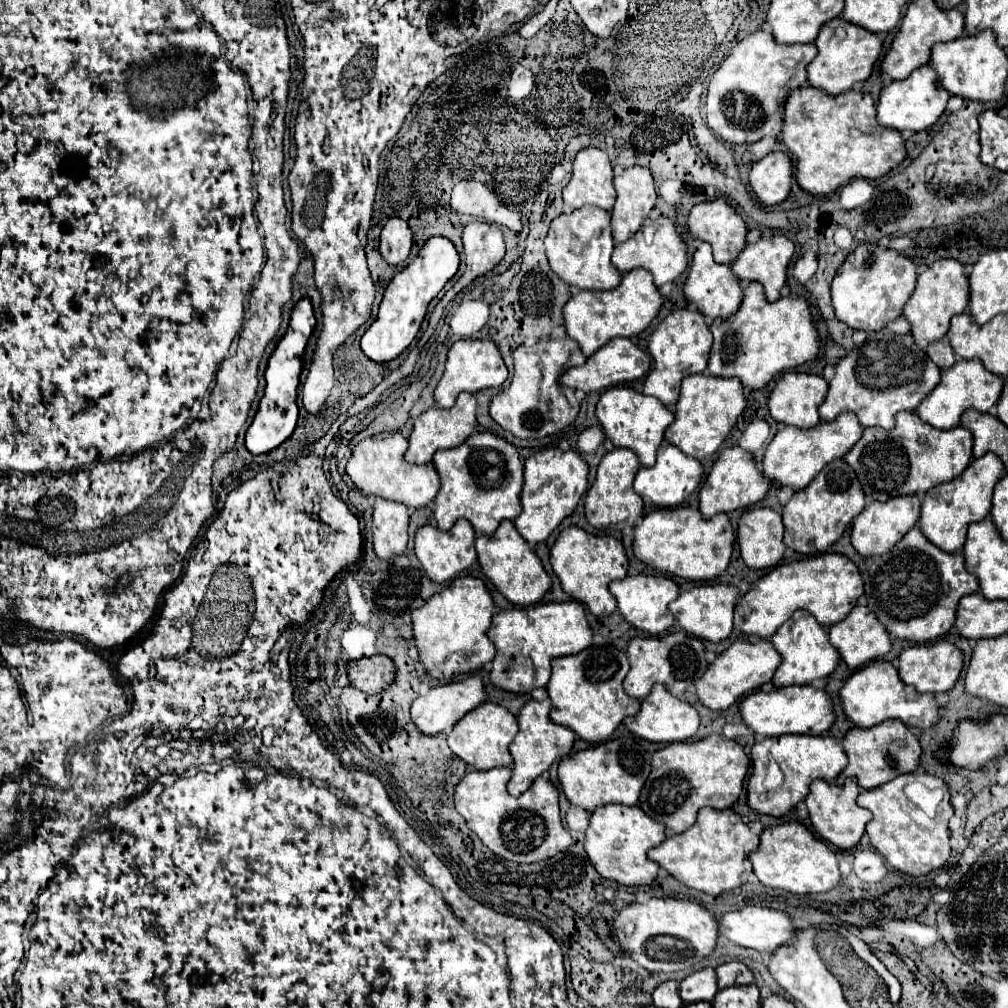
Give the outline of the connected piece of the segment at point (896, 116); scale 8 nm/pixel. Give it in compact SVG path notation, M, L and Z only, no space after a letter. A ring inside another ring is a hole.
M924 65L924 67L918 67L916 71L912 71L908 79L892 81L888 87L884 87L880 91L876 119L882 127L890 127L896 131L922 131L938 121L938 117L946 109L948 97L950 97L950 93L938 85L934 69Z

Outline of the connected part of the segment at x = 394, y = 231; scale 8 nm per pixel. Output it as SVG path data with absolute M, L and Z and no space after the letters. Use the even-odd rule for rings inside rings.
M392 217L380 233L380 255L390 265L400 265L406 261L412 247L412 231L406 221Z

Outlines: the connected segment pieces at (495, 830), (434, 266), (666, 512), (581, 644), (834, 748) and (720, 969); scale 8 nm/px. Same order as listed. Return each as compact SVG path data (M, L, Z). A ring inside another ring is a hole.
M496 767L486 773L474 769L460 779L454 793L454 805L456 811L466 819L468 829L472 829L492 853L514 863L546 861L570 847L572 839L562 827L558 791L554 785L548 779L538 777L526 793L512 797L506 791L510 775L510 769Z
M430 237L426 245L420 249L418 257L400 273L394 275L390 285L384 291L384 299L380 303L380 311L376 321L366 329L362 337L362 351L372 361L384 363L390 359L396 359L416 337L428 303L442 291L442 287L456 275L460 265L458 251L454 243L446 237Z
M672 507L648 513L634 527L634 555L644 565L666 577L682 577L690 581L714 579L726 571L732 557L734 529L728 515L718 513L704 521L694 507Z
M578 601L544 603L528 609L500 611L492 617L488 639L496 647L490 669L490 683L498 689L526 695L536 687L544 687L550 679L550 661L562 655L574 655L592 645L592 629L586 621L584 607Z
M784 735L778 739L760 739L750 751L750 775L746 779L748 807L756 813L784 817L808 795L808 787L814 779L832 781L846 763L848 759L842 745L828 735Z
M740 961L718 965L716 967L716 975L718 975L718 987L720 989L734 987L734 985L750 985L750 983L754 983L752 971L744 963L740 963Z

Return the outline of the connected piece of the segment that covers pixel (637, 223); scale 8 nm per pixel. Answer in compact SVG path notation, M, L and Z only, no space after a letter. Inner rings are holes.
M646 167L624 169L614 177L614 187L618 199L612 209L612 237L616 243L624 243L642 227L658 195Z

